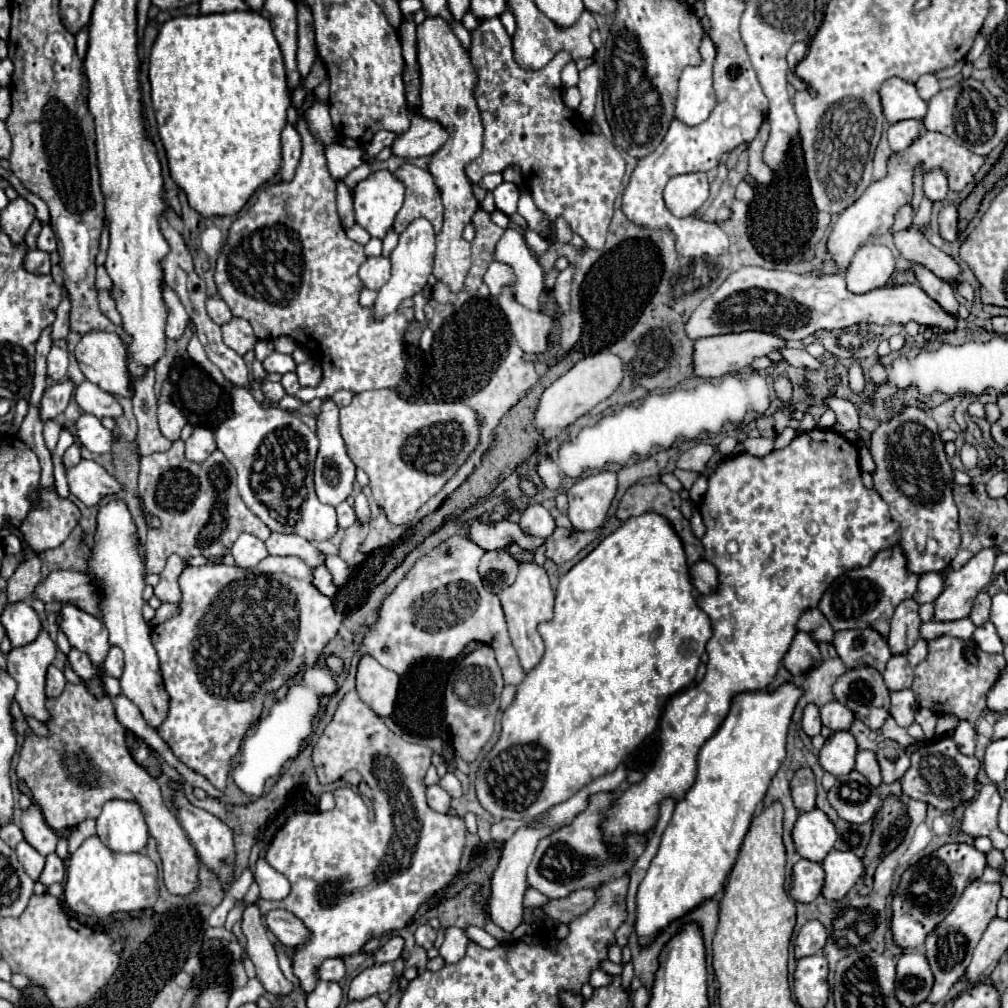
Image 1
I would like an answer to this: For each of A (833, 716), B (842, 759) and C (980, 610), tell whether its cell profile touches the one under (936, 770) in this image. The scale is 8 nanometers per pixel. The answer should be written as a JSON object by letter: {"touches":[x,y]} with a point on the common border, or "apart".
{"A":"apart","B":"apart","C":"apart"}

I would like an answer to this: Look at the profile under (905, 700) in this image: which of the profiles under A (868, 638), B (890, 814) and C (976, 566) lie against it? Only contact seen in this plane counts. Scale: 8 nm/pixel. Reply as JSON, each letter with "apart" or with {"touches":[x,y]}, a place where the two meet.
{"A":"apart","B":"apart","C":"apart"}

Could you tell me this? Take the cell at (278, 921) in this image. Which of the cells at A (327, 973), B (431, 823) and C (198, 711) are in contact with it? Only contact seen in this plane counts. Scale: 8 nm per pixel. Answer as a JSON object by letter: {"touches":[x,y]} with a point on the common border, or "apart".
{"A":"apart","B":{"touches":[301,921]},"C":"apart"}

